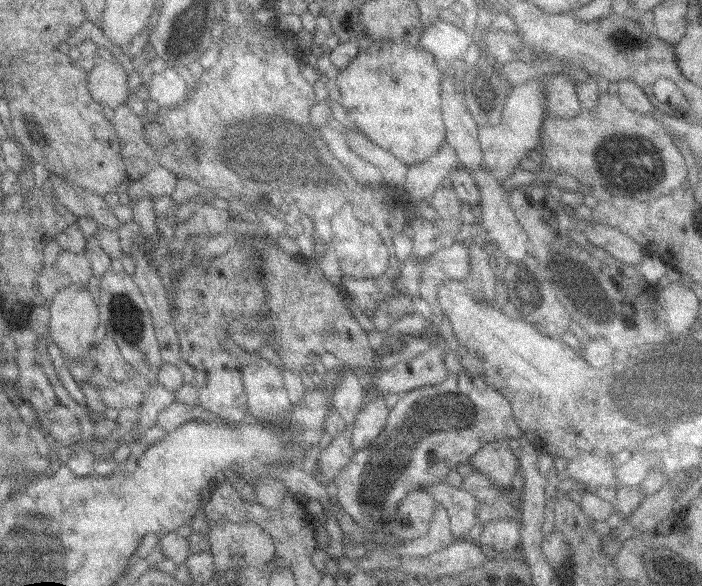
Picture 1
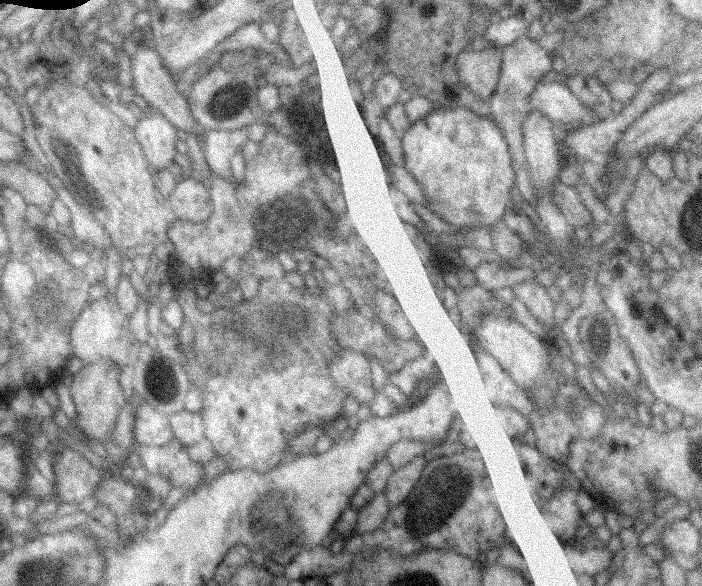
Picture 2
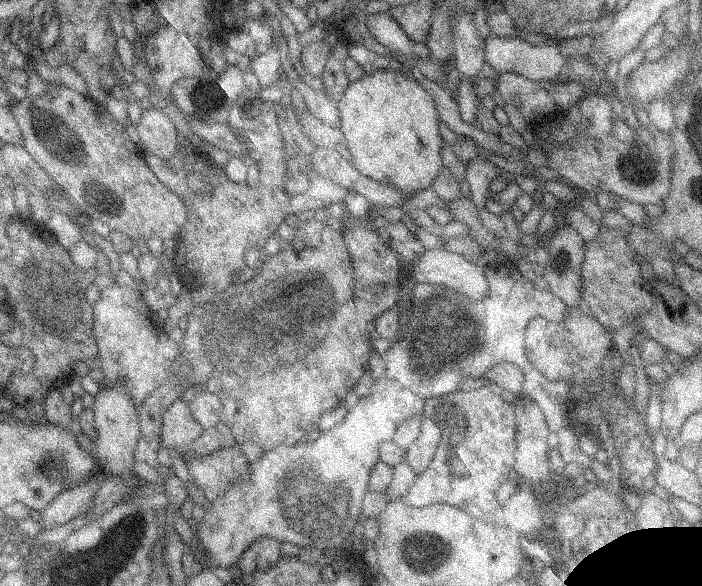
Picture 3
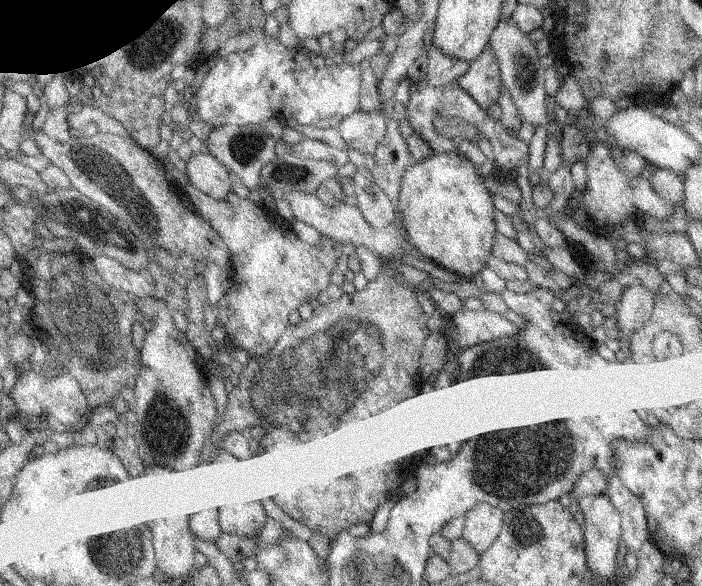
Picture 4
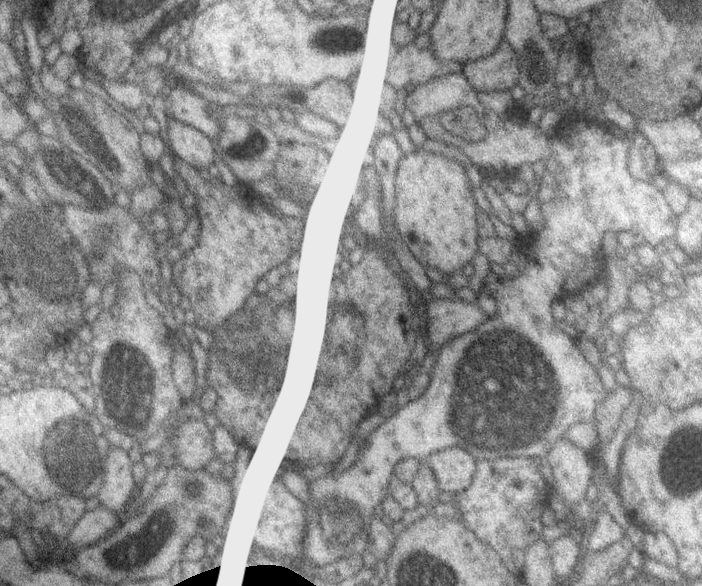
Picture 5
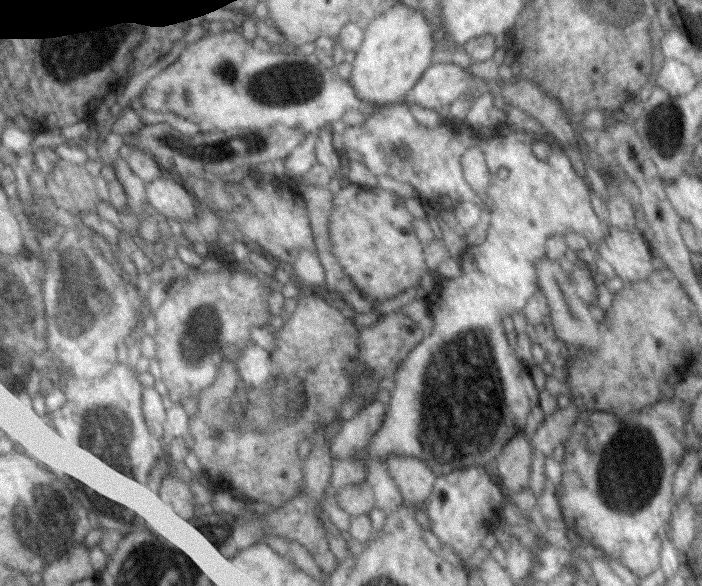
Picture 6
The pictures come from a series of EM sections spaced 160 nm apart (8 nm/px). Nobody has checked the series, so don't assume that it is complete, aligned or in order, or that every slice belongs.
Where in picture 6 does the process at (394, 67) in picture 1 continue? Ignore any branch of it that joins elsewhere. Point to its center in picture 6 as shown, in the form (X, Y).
(371, 233)

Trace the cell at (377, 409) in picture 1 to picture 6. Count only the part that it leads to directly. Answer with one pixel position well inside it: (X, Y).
(415, 481)

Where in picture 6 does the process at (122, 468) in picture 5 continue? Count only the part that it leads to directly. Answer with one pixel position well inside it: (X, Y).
(58, 578)

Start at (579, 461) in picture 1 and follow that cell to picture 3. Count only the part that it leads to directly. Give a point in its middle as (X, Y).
(670, 475)

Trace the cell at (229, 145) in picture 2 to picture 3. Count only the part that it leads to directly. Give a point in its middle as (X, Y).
(232, 83)

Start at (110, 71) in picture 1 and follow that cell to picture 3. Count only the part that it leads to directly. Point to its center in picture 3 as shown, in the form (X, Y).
(157, 132)

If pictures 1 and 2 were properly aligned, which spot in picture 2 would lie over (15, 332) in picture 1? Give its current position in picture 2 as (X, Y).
(34, 385)

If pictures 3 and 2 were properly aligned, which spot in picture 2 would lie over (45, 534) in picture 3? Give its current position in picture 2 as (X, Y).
(21, 531)

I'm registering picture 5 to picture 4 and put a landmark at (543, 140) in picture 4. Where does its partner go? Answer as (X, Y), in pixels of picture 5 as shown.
(543, 137)

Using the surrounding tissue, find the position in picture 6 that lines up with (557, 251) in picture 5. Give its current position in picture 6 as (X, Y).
(500, 260)

